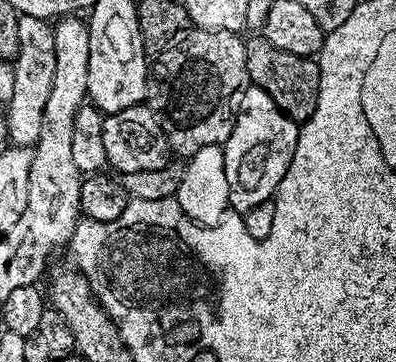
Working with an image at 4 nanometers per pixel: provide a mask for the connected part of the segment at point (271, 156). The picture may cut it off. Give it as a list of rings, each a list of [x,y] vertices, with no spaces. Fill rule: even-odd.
[[[252,85],[240,97],[236,125],[232,125],[232,133],[222,147],[229,206],[233,210],[245,213],[273,200],[294,156],[299,130],[299,124],[285,115],[264,89]]]

